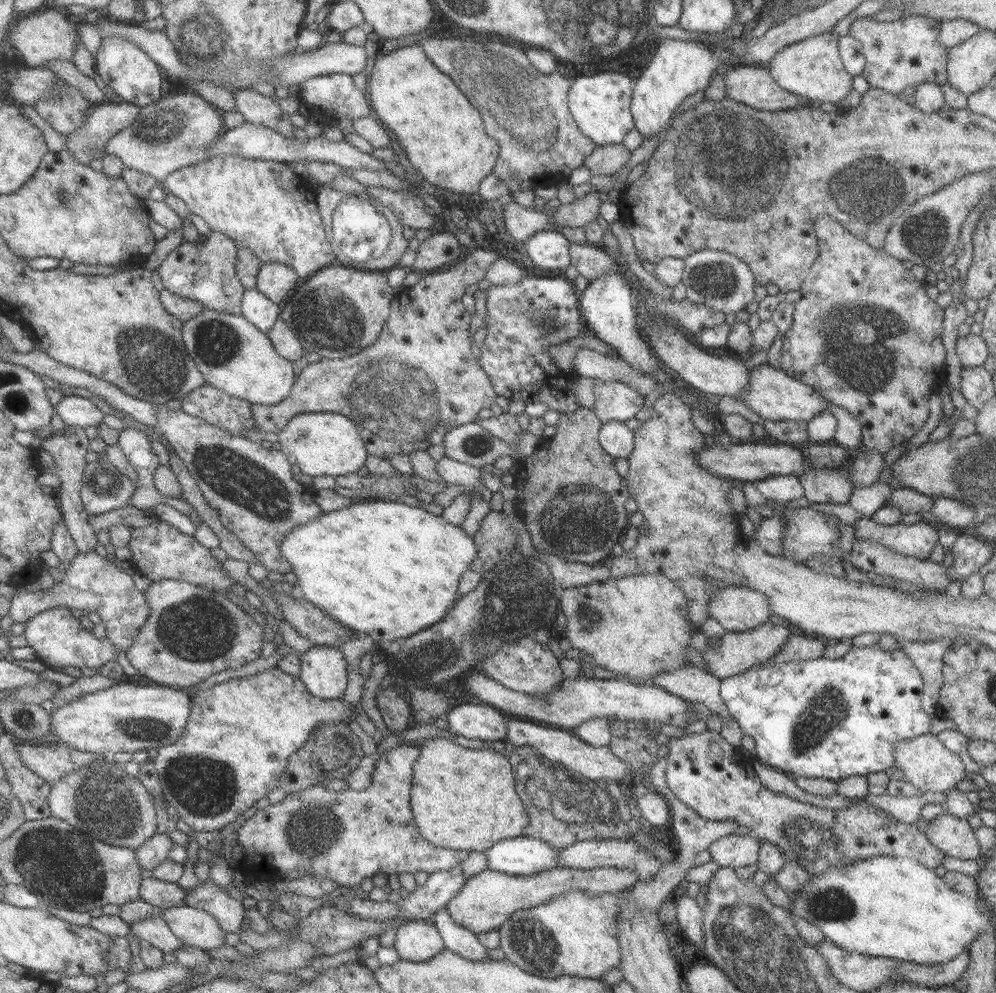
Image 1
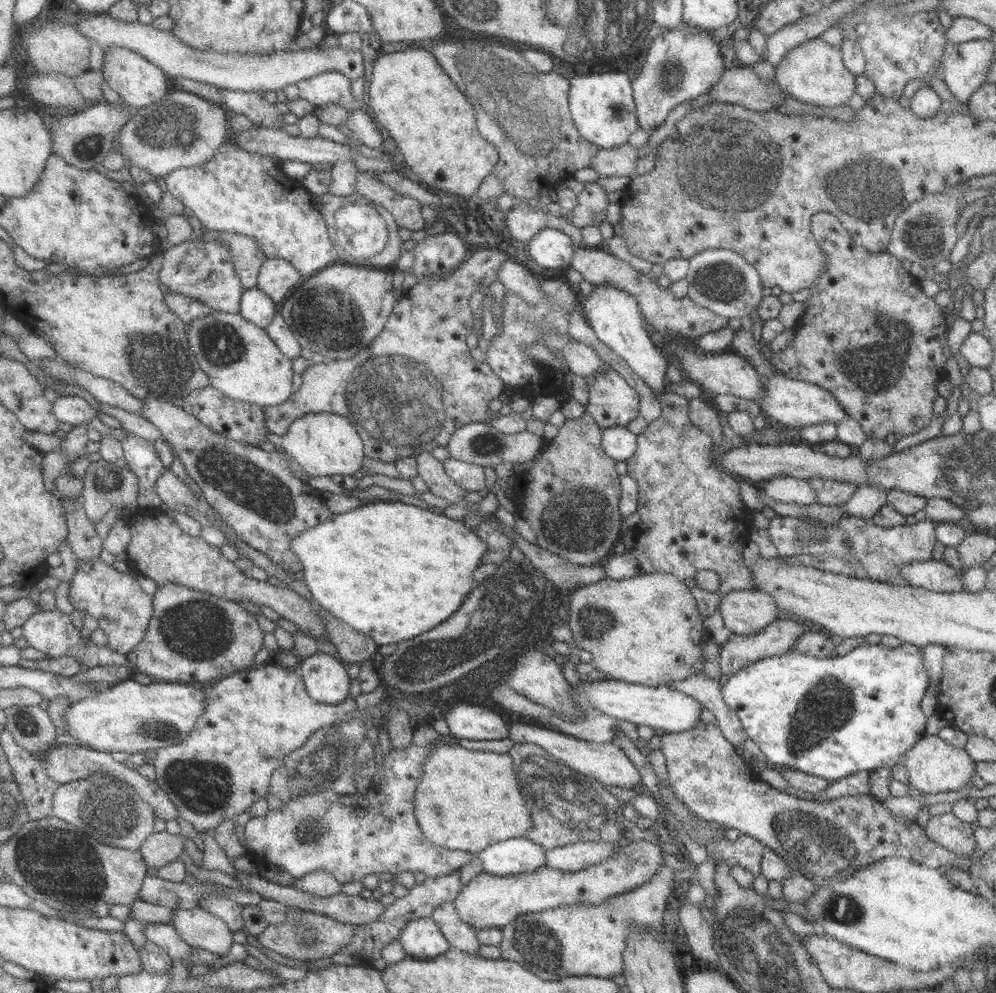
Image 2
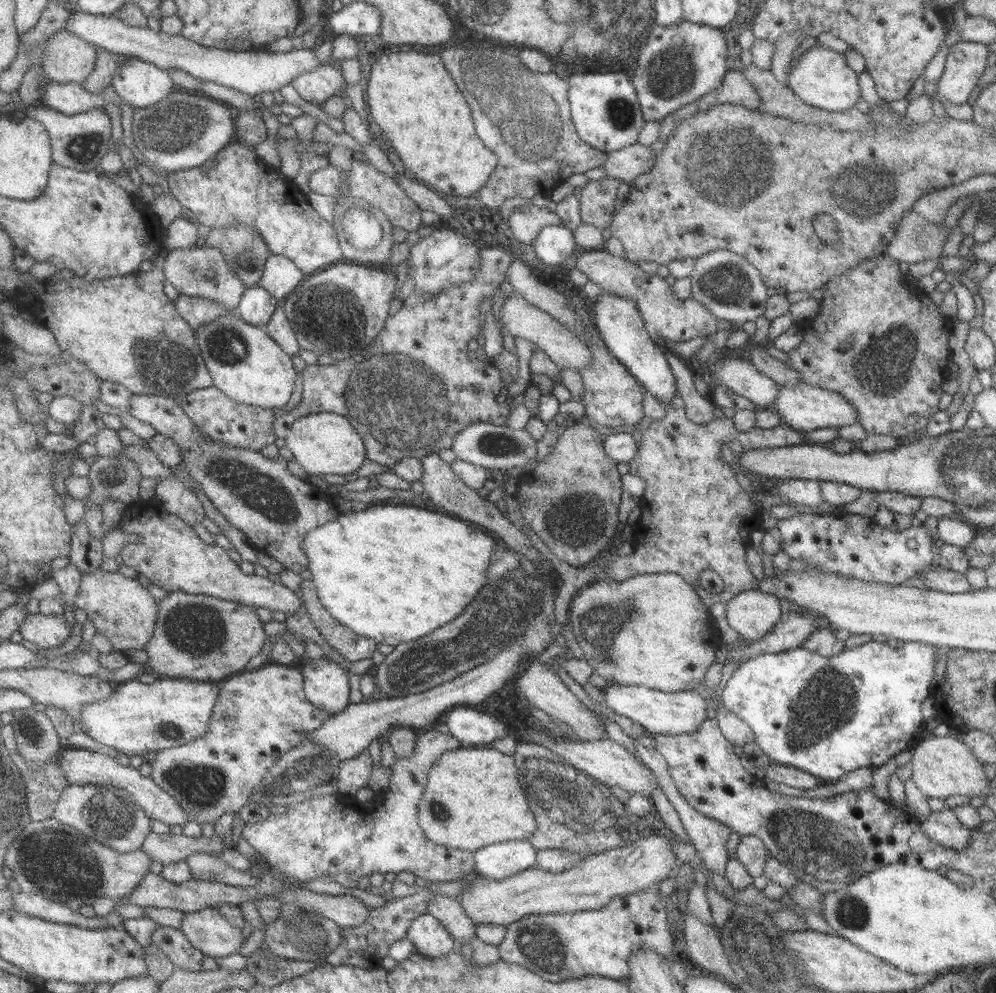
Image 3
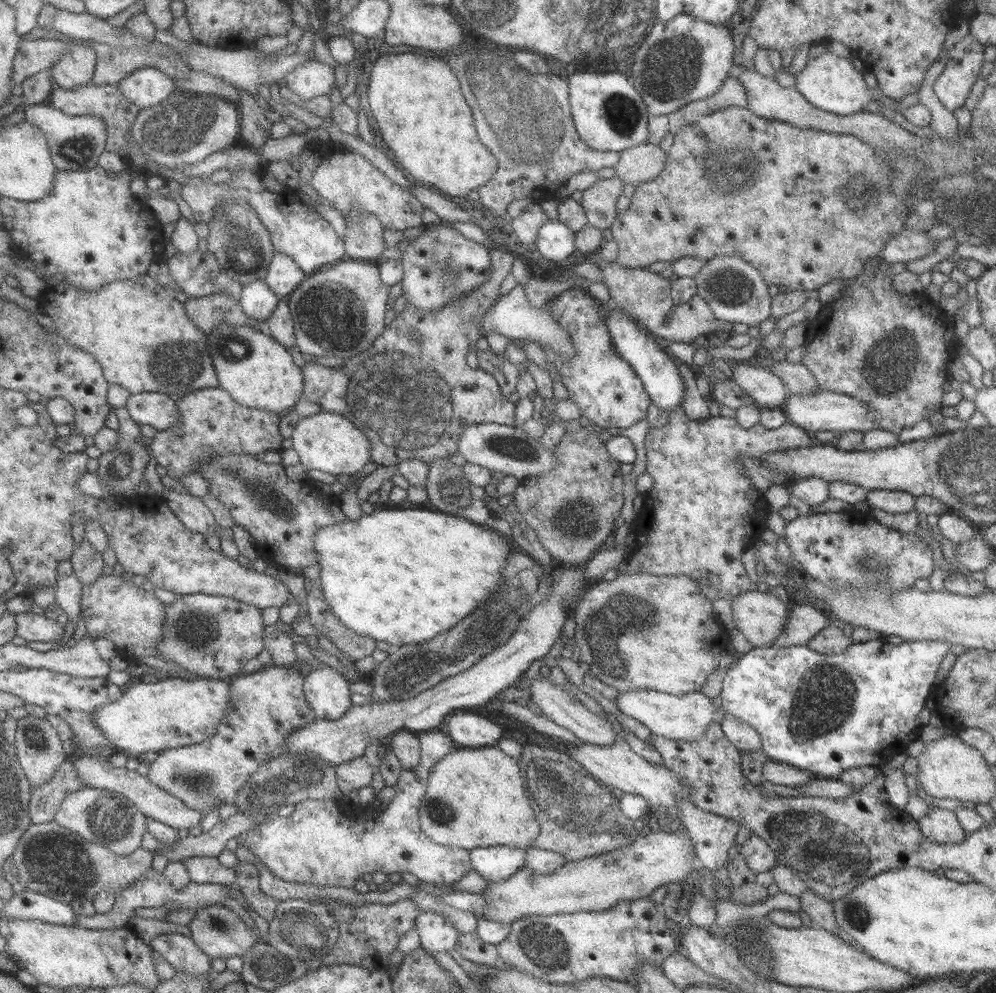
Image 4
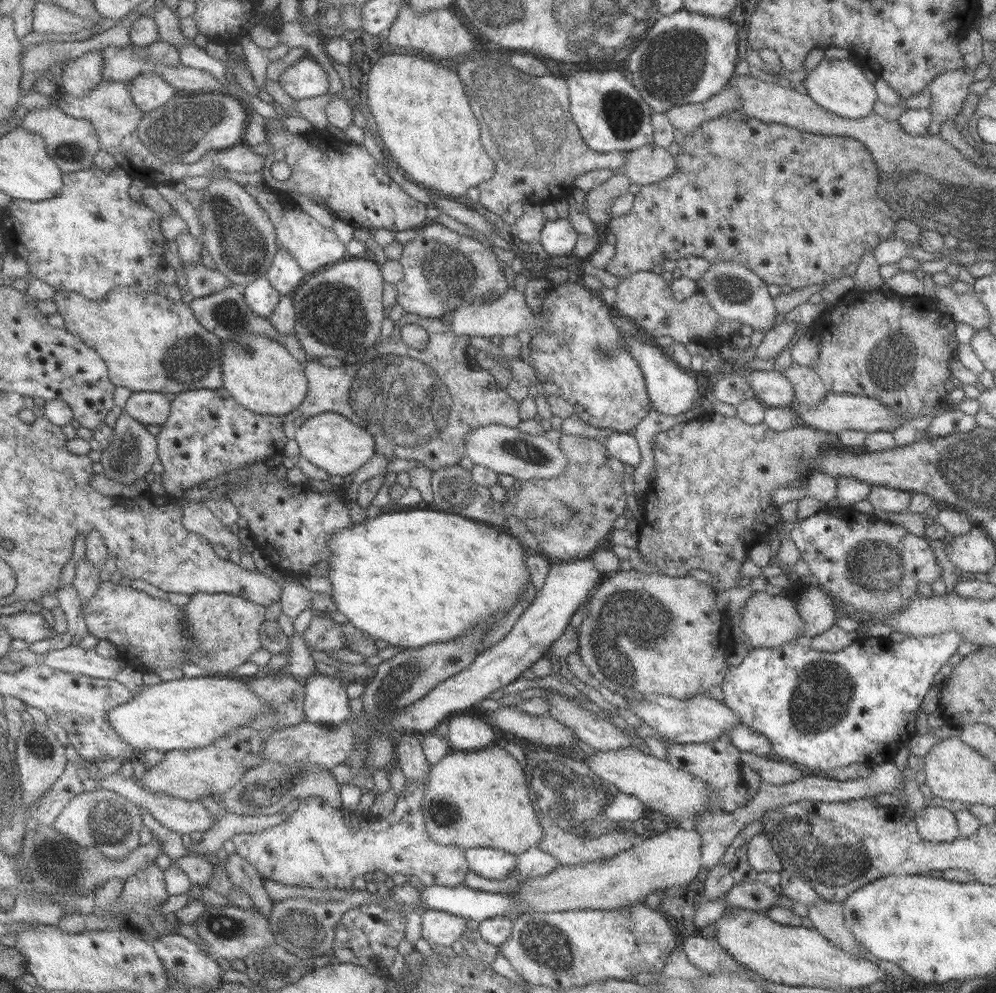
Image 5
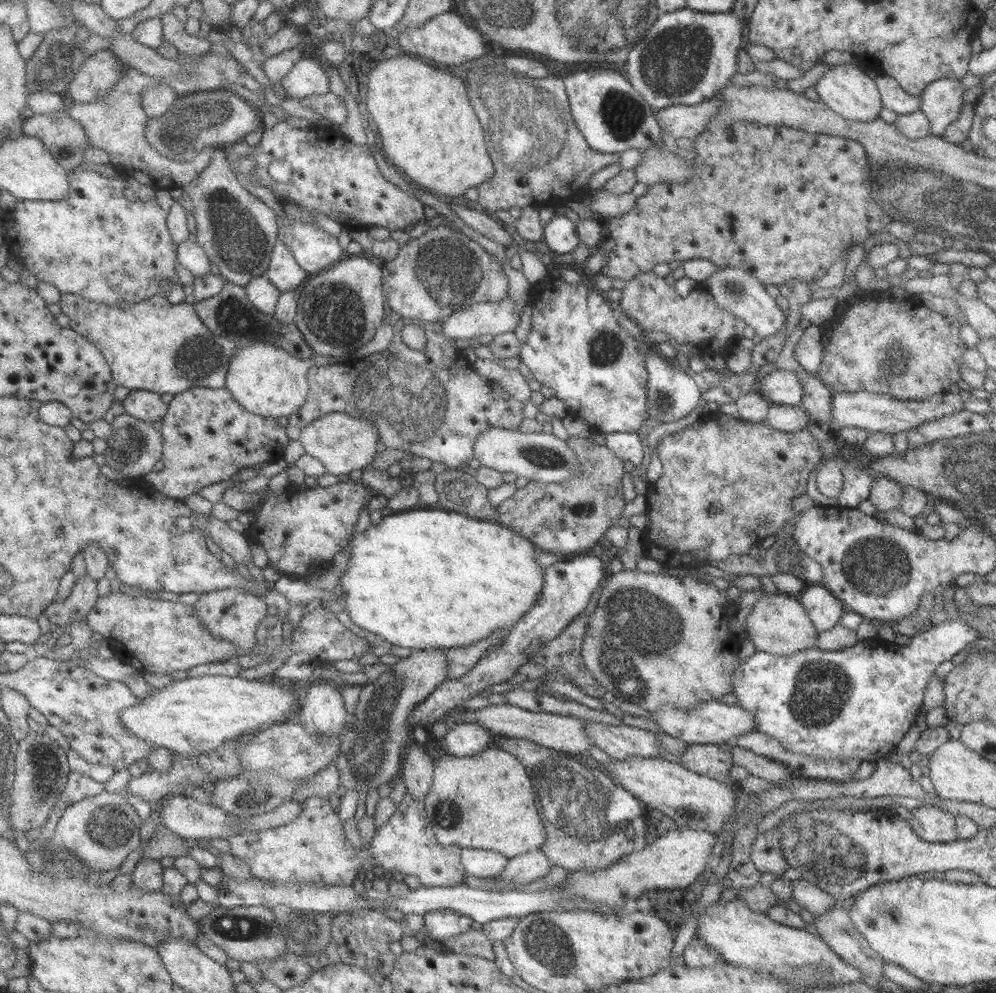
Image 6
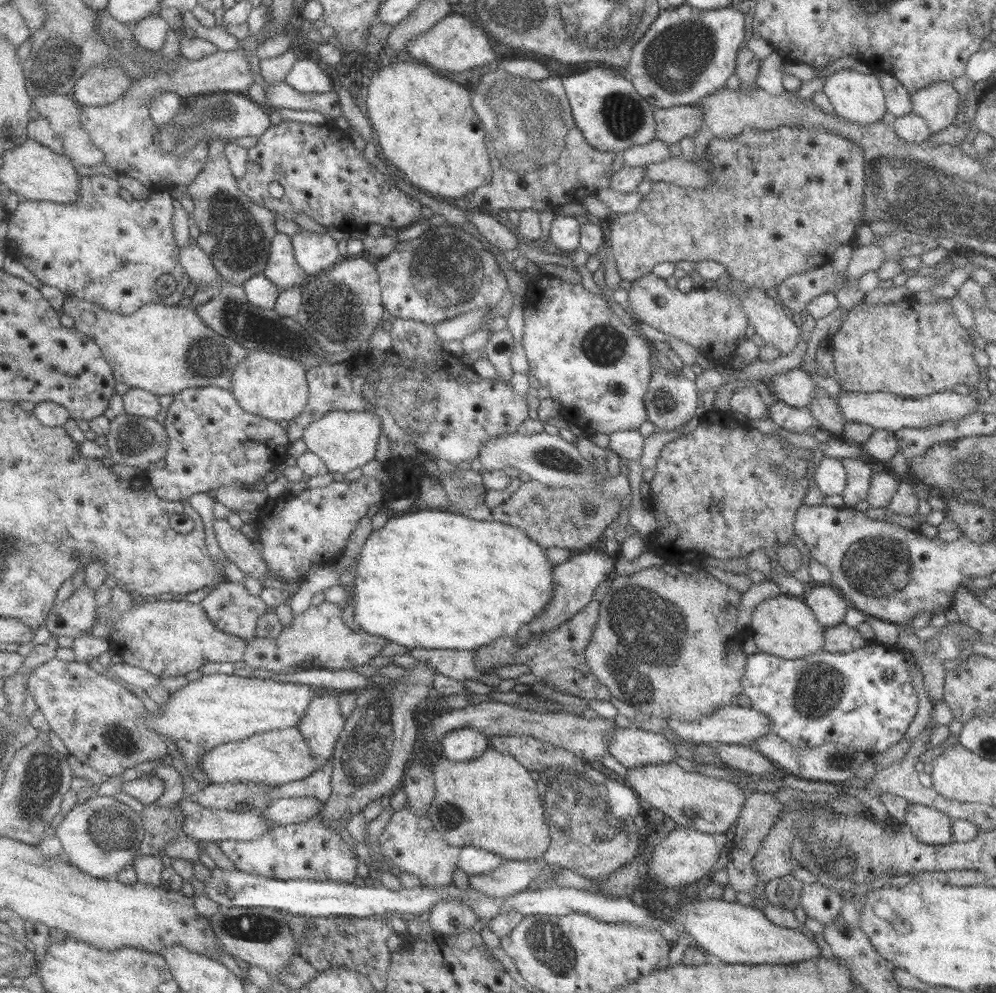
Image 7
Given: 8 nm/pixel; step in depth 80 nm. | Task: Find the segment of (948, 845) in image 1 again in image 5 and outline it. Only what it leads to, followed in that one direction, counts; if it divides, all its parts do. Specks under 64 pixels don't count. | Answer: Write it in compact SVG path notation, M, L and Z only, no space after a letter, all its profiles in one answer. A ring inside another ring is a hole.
M927 804L914 818L917 832L929 842L951 842L960 838L954 813L943 807Z

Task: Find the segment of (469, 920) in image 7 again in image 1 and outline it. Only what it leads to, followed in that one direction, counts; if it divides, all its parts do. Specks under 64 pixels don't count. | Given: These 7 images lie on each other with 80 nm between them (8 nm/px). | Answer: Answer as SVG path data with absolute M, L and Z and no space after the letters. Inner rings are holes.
M413 919L396 928L392 947L401 960L423 962L443 950L444 944L433 925Z

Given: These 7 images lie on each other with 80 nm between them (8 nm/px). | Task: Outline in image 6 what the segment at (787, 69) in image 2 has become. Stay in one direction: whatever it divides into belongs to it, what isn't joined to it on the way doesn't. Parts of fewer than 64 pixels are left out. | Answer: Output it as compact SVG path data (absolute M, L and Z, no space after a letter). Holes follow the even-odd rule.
M854 61L829 66L813 84L813 90L818 94L818 100L828 106L829 110L848 121L865 122L877 118L879 109L883 107L875 81L869 78L866 70Z

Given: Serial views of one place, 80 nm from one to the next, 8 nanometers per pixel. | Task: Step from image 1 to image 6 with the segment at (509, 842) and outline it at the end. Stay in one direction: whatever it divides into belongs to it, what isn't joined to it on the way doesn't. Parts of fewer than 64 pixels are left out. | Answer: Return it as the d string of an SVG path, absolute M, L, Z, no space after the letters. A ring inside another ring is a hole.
M460 849L460 859L467 875L477 878L495 878L506 867L507 857L494 850Z

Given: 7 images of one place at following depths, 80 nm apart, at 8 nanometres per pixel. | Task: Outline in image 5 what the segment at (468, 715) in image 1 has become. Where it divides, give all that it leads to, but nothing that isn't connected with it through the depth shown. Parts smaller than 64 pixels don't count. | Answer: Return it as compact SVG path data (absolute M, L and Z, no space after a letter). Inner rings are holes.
M455 716L447 722L447 743L452 751L471 752L492 746L495 728L475 716Z

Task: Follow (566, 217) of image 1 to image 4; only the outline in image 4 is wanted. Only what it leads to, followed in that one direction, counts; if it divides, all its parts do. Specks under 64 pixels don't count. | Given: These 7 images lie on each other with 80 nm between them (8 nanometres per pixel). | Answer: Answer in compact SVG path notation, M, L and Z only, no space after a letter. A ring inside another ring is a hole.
M615 176L608 180L598 179L583 190L580 206L583 208L587 223L602 231L609 228L616 218L617 199L624 186Z

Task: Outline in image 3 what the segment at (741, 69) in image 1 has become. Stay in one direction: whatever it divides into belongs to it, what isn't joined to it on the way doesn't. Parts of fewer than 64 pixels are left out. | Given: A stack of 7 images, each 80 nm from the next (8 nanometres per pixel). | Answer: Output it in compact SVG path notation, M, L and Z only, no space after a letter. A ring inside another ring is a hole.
M728 70L722 78L722 83L715 90L696 100L695 112L713 105L741 105L757 111L760 98L756 88L744 77L741 70Z

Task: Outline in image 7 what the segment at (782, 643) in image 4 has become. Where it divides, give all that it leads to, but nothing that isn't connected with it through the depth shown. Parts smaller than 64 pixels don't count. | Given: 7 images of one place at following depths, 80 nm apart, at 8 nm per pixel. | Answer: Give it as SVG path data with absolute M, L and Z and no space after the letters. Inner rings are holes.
M828 584L808 586L803 594L803 602L813 612L817 625L821 627L842 623L845 611L850 607L850 602L841 598L840 593Z

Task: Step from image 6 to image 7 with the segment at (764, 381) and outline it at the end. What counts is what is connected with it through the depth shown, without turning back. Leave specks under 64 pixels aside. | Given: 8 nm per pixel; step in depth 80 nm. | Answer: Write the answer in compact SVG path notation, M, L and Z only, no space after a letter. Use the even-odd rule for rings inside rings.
M799 368L775 375L766 385L776 400L795 408L807 408L813 391L817 388L807 373Z

